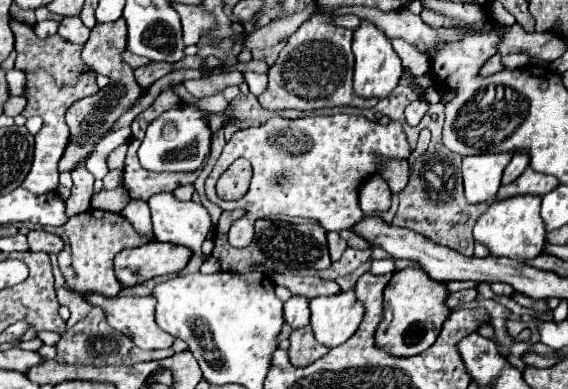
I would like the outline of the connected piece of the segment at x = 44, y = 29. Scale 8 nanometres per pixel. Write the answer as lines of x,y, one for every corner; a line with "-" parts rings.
43,20
43,22
35,24
35,34
39,38
49,38
49,36
57,34
57,28
59,28
57,20

